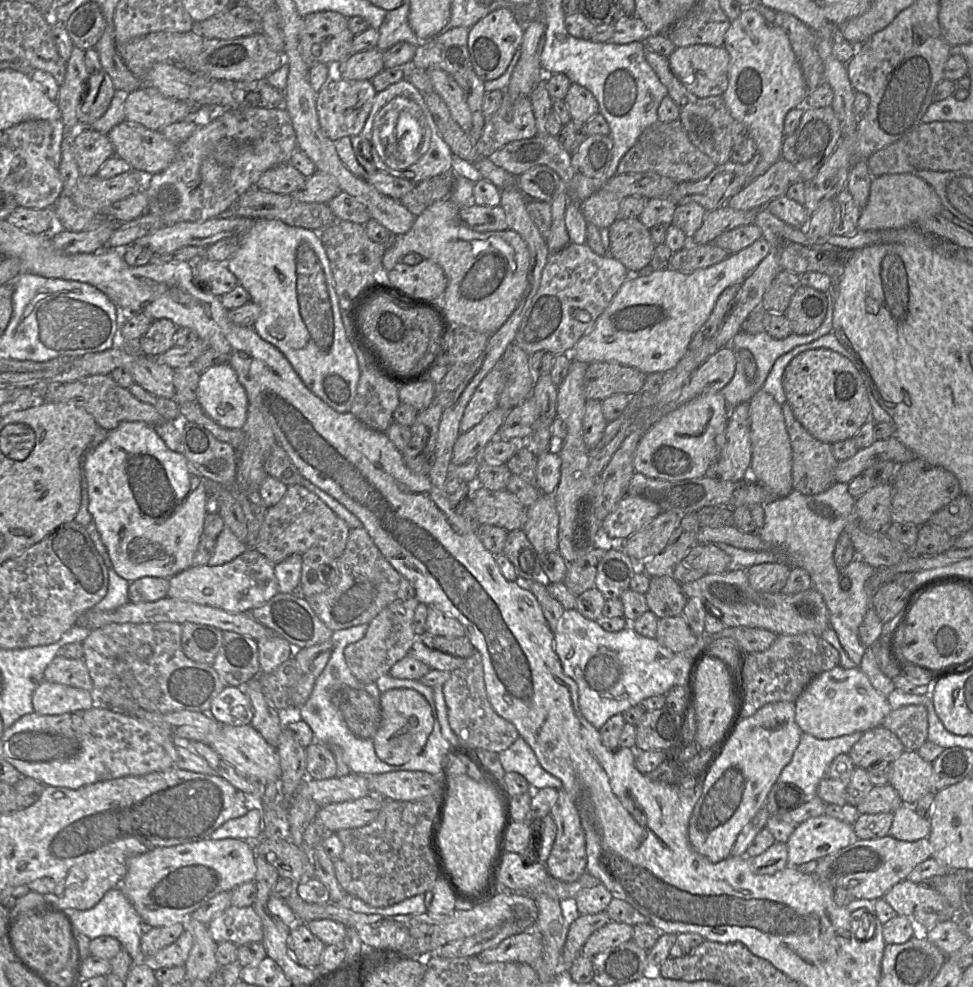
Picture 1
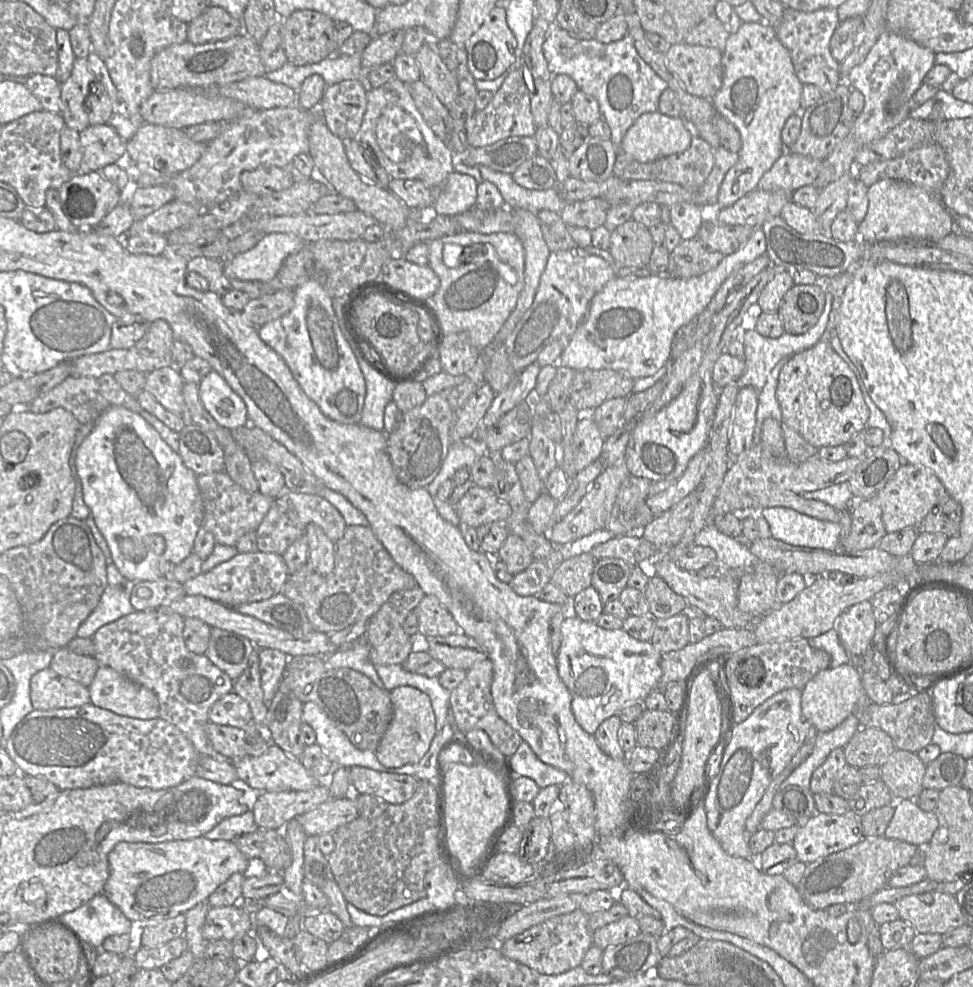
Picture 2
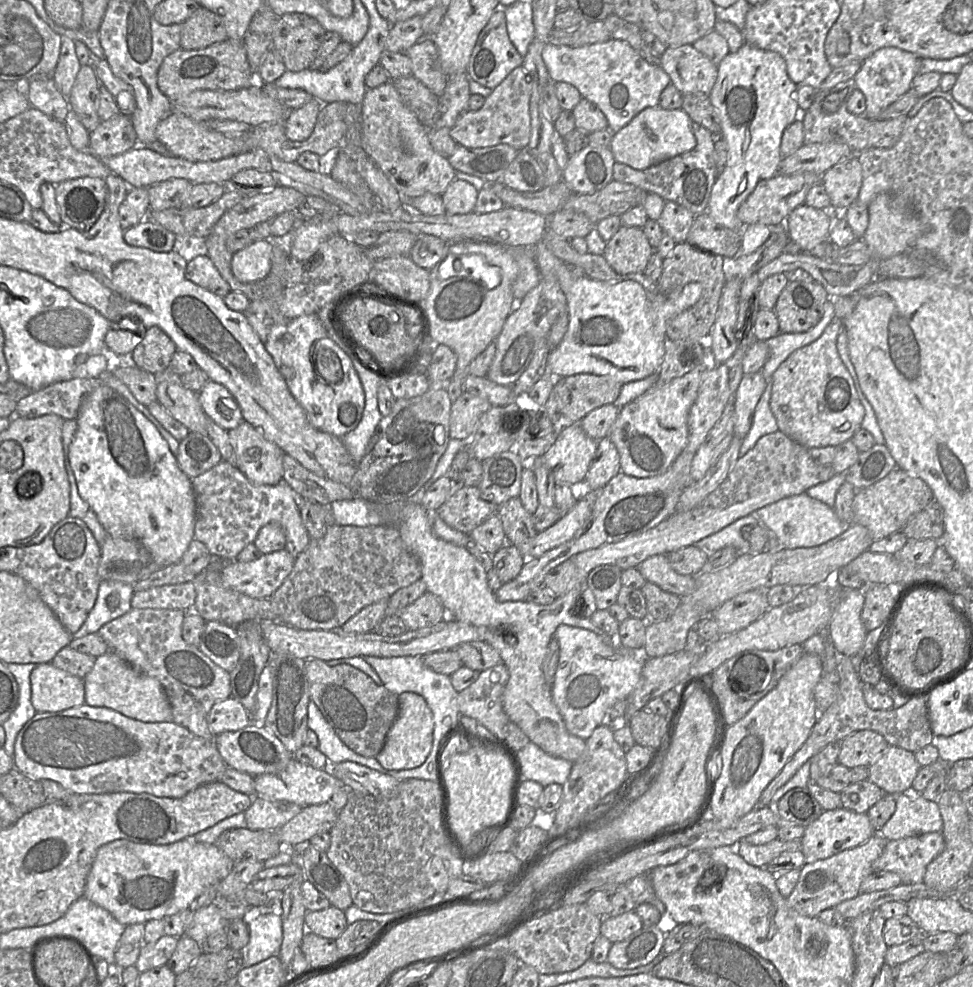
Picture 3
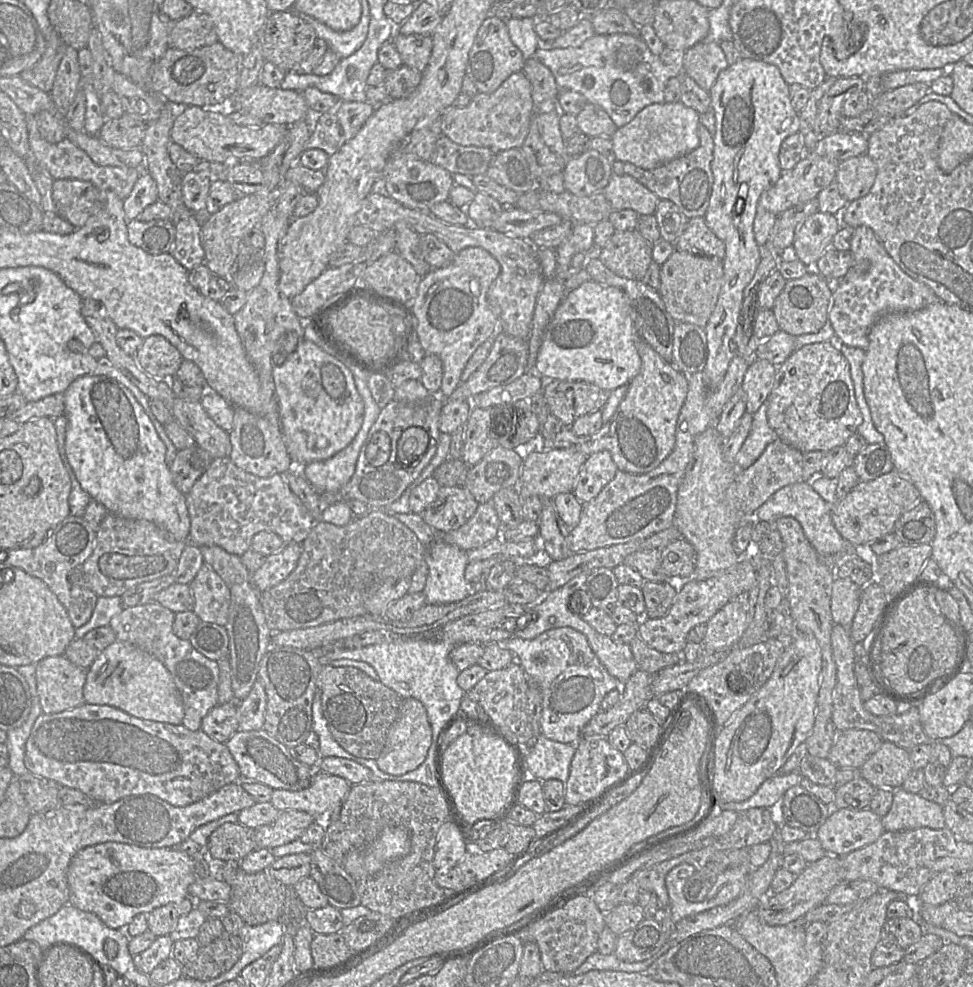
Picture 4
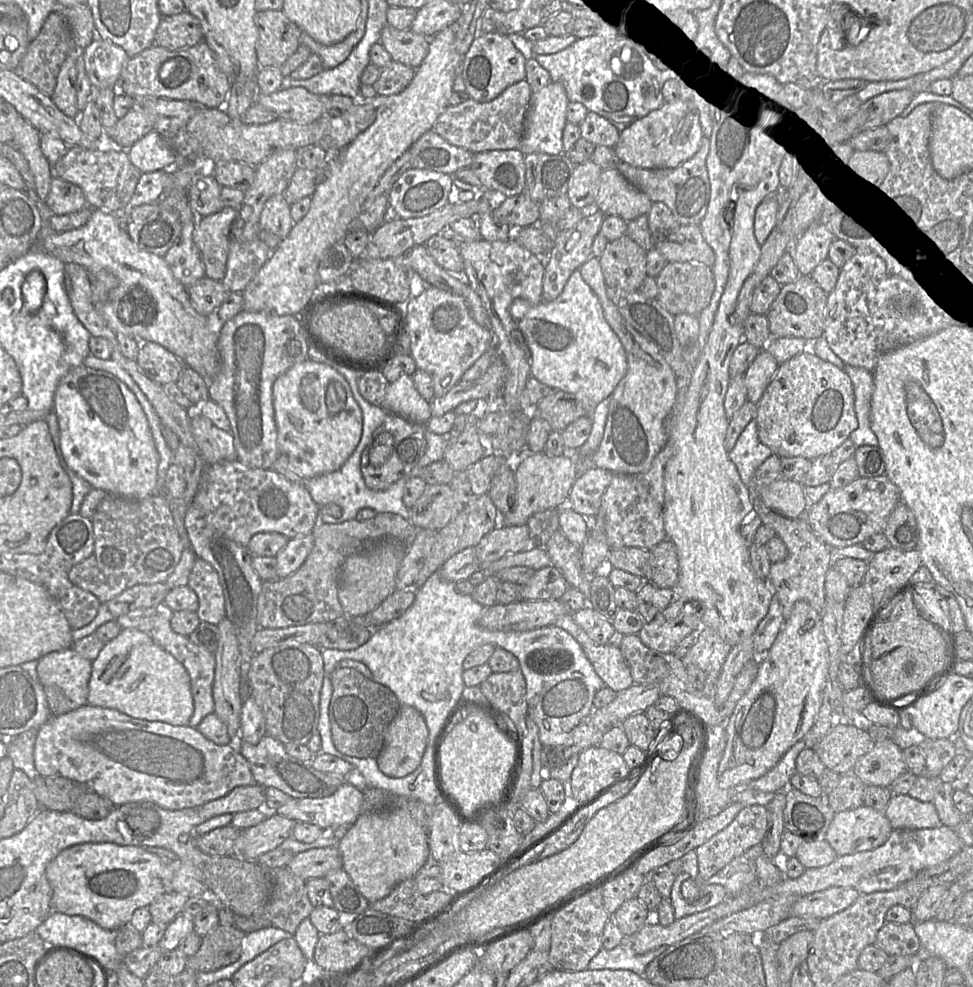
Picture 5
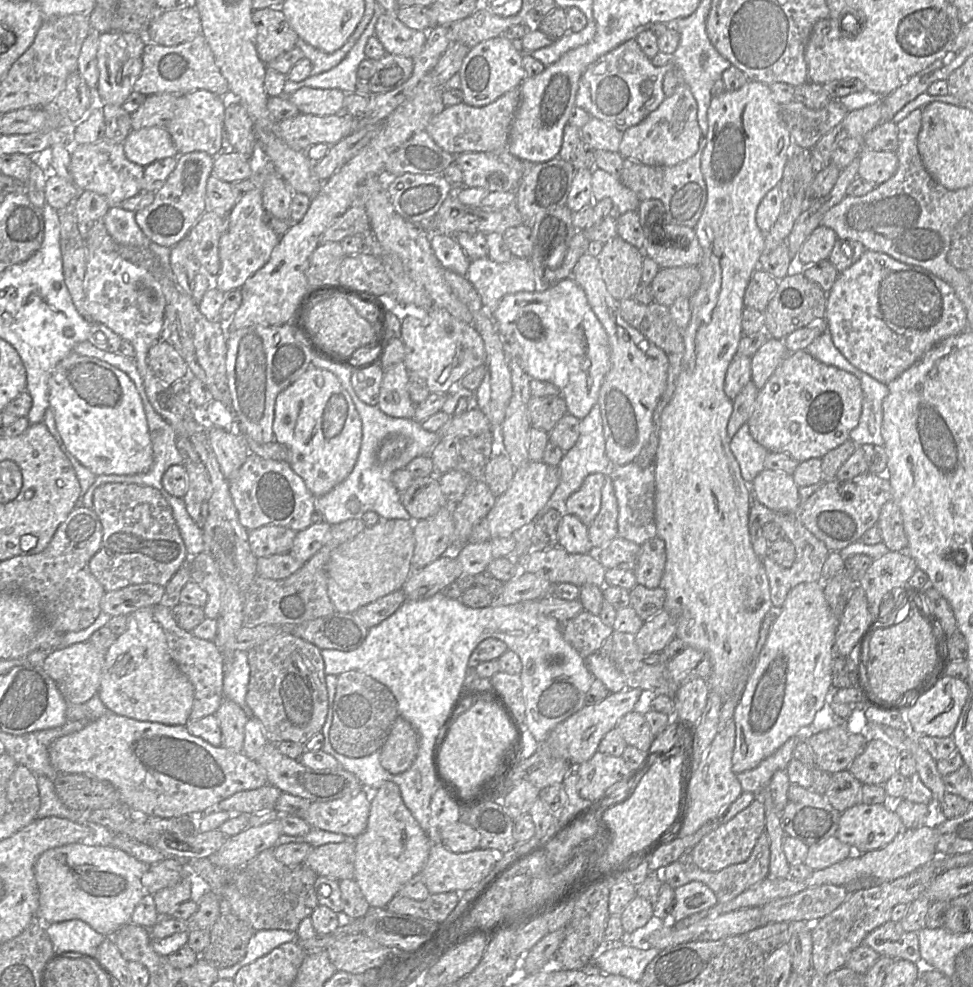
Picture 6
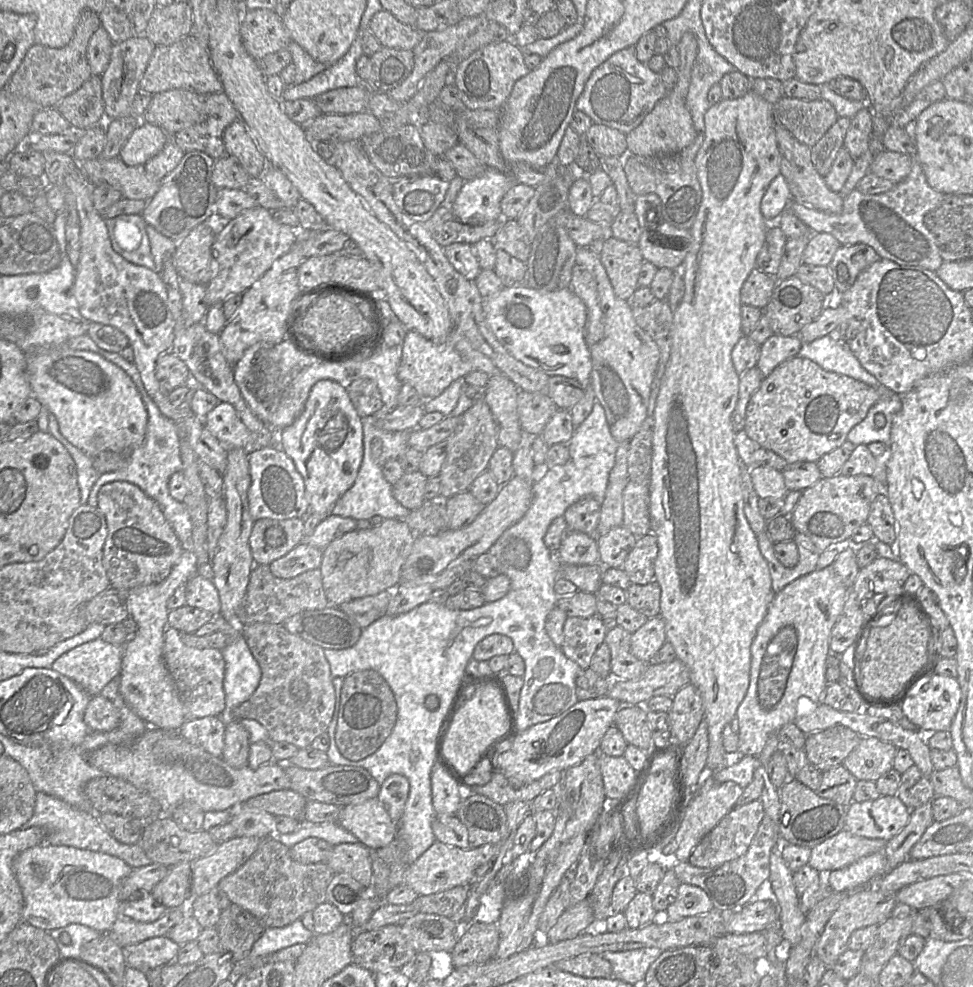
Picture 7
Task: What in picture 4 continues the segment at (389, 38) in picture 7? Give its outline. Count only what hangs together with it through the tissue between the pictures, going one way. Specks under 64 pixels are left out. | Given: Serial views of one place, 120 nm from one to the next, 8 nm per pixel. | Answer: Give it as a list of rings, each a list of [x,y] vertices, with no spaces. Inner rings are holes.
[[[396,32],[390,42],[399,52],[403,65],[420,73],[425,70],[432,53],[432,35],[402,35]]]

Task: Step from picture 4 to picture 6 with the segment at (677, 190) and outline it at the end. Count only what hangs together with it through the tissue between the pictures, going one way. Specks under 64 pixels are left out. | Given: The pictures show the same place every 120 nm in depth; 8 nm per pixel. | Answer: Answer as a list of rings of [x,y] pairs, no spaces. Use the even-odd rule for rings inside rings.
[[[701,135],[697,152],[675,166],[650,166],[626,158],[623,160],[621,181],[640,201],[660,200],[665,209],[666,223],[694,228],[707,199],[706,183],[701,172],[701,156],[705,145],[706,137]]]

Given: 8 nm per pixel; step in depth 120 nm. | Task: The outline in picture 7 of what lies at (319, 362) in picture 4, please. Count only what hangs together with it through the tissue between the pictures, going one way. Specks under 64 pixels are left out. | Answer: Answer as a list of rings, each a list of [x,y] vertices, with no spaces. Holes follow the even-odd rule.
[[[320,380],[317,383],[315,383],[312,387],[309,393],[309,397],[305,404],[305,408],[301,415],[295,420],[295,422],[292,425],[282,429],[277,433],[277,441],[275,442],[275,445],[278,445],[287,454],[287,456],[292,459],[297,471],[302,476],[306,491],[306,497],[309,502],[309,513],[316,513],[320,515],[332,515],[332,508],[334,507],[338,499],[342,497],[343,494],[353,486],[358,475],[359,468],[361,466],[364,453],[362,418],[357,414],[345,387],[332,380]]]

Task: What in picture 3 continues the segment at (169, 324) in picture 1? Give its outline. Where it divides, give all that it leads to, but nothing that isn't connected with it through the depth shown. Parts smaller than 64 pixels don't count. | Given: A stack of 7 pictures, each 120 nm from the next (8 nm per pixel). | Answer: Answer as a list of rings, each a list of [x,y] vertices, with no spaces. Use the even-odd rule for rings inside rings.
[[[159,327],[145,329],[129,356],[134,366],[161,375],[170,372],[170,364],[177,347],[171,338]]]

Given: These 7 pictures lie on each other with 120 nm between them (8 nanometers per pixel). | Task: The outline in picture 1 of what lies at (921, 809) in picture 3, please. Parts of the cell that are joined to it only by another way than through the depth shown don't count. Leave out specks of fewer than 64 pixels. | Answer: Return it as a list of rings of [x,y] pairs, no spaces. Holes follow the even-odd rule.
[[[902,804],[893,812],[889,836],[906,842],[927,838],[930,833],[930,821],[921,818],[913,806]]]

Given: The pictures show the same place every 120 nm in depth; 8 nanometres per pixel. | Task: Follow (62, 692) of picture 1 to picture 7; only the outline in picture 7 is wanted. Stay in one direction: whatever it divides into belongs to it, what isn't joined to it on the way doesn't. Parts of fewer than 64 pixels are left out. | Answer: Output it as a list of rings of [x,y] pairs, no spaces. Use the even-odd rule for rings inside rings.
[[[97,638],[62,654],[51,669],[74,681],[90,696],[96,696],[107,683],[119,676],[123,652],[123,645]]]

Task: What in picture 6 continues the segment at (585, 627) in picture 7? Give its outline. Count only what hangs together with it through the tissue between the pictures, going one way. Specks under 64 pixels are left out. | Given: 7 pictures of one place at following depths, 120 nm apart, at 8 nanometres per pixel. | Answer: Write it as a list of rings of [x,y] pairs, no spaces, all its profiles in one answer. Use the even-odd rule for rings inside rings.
[[[587,611],[580,612],[562,626],[562,634],[565,641],[583,659],[598,652],[603,642],[609,636],[611,637],[612,633],[612,627],[605,625],[599,616]]]

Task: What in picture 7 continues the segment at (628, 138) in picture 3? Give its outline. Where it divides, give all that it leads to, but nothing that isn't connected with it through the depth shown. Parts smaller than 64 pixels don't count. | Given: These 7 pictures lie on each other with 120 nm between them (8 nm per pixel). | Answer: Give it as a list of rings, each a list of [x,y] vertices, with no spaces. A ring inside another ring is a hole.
[[[686,32],[677,45],[680,65],[677,72],[677,83],[667,95],[659,100],[641,124],[626,134],[628,154],[639,156],[656,156],[675,154],[689,146],[697,136],[690,112],[686,106],[686,96],[691,82],[691,72],[698,53],[696,36]]]

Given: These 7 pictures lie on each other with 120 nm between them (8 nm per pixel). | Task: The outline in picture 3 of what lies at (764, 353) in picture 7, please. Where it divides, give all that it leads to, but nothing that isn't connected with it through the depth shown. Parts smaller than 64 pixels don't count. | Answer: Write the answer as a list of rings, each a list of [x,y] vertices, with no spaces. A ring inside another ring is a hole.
[[[761,371],[744,374],[734,394],[734,436],[743,439],[749,432],[757,403],[767,385]]]

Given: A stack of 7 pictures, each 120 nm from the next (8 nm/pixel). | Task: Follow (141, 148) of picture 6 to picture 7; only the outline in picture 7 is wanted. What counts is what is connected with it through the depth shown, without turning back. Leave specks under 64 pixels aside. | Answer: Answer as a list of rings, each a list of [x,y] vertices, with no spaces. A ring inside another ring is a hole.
[[[140,123],[123,145],[119,157],[127,165],[144,165],[166,145],[170,135],[152,123]]]

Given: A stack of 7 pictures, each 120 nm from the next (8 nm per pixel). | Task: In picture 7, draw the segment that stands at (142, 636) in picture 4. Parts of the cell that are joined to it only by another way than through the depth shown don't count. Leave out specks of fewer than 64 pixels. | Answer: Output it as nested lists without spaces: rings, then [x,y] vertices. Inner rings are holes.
[[[168,626],[164,634],[163,660],[179,692],[186,720],[219,716],[225,708],[225,661],[221,650],[186,645],[182,632]]]

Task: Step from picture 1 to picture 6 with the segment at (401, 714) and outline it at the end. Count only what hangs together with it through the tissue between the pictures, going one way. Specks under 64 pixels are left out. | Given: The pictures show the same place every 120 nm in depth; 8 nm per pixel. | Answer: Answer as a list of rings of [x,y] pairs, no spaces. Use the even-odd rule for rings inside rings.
[[[398,717],[381,748],[380,763],[393,775],[407,771],[414,763],[419,749],[419,735],[404,718]]]

